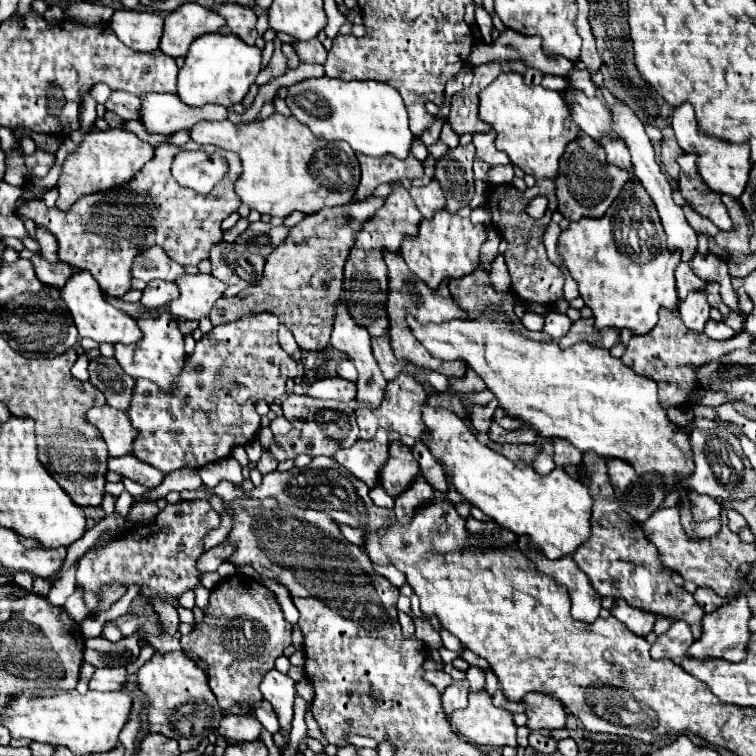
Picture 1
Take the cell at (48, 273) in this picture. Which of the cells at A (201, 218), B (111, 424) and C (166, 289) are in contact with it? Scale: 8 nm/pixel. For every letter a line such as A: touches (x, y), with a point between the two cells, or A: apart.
A: touches (68, 264)
B: apart
C: apart

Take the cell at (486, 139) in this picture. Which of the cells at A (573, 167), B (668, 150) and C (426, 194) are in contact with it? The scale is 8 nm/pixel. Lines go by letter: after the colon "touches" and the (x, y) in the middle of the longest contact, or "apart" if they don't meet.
A: apart
B: apart
C: apart

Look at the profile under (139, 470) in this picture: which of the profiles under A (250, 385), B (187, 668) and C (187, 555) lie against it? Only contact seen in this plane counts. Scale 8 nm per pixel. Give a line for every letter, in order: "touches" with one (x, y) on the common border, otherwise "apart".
A: touches (149, 464)
B: apart
C: apart

